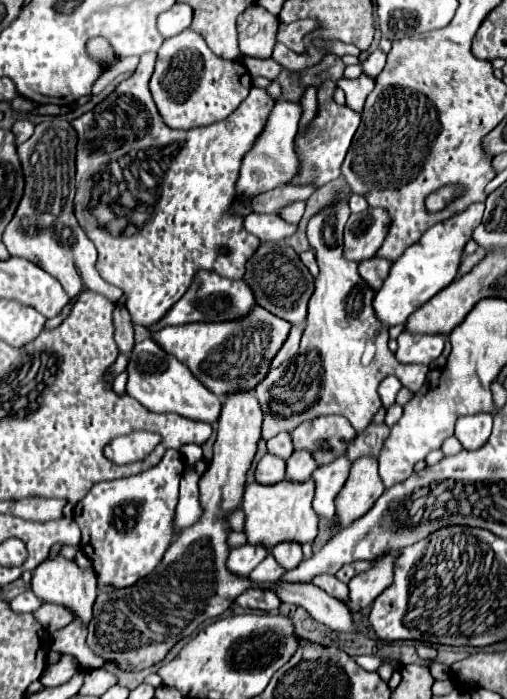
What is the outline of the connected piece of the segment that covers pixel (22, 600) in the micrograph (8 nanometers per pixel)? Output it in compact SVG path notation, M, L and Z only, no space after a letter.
M30 589L10 601L10 607L12 607L14 611L18 611L18 613L34 613L40 605L42 605L42 601L40 601Z

